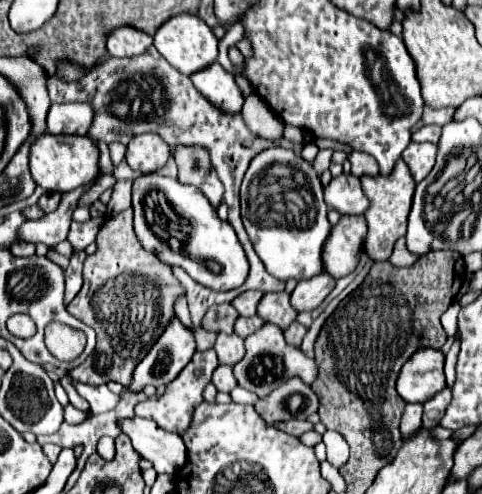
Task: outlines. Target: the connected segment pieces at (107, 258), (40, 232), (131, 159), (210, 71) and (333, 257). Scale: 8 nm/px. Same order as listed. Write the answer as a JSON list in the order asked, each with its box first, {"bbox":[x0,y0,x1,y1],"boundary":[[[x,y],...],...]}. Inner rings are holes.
[{"bbox":[67,209,183,385],"boundary":[[[131,209],[105,221],[97,235],[97,251],[85,259],[83,279],[83,289],[67,305],[67,311],[95,329],[97,347],[93,357],[87,357],[85,363],[71,369],[69,375],[89,385],[103,385],[109,381],[129,385],[133,369],[149,353],[175,315],[173,301],[183,293],[183,287],[173,277],[167,263],[141,247],[133,231]]]},{"bbox":[19,185,89,247],"boundary":[[[89,185],[73,189],[69,193],[63,193],[61,203],[59,203],[59,207],[53,213],[47,213],[47,215],[43,215],[41,219],[35,219],[35,221],[27,221],[21,227],[21,231],[19,231],[21,241],[27,241],[27,243],[45,243],[47,247],[65,241],[69,225],[71,225],[71,213],[77,207],[79,195],[87,187]]]},{"bbox":[127,133,171,173],"boundary":[[[155,133],[135,135],[127,145],[127,163],[141,173],[159,171],[171,157],[171,147]]]},{"bbox":[191,63,243,115],"boundary":[[[219,63],[209,65],[203,71],[197,71],[191,75],[191,81],[195,89],[205,95],[205,99],[213,105],[225,111],[225,115],[237,115],[243,105],[241,89],[237,87],[231,73],[227,73]]]},{"bbox":[323,215,365,279],"boundary":[[[341,215],[339,223],[333,227],[327,239],[327,245],[323,247],[323,265],[331,277],[341,279],[355,271],[363,251],[365,235],[365,217]]]}]

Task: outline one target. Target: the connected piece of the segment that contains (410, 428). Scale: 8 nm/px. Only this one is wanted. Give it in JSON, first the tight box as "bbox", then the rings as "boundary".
{"bbox":[401,405,423,437],"boundary":[[[407,405],[405,413],[401,417],[401,433],[403,437],[409,437],[421,427],[421,415],[423,415],[423,405]]]}

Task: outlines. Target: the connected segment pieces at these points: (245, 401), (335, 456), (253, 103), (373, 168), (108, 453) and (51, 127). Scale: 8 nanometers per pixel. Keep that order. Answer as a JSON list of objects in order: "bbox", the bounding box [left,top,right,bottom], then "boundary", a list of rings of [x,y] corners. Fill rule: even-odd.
[{"bbox":[231,387,257,405],"boundary":[[[235,387],[235,389],[231,391],[231,399],[233,399],[235,403],[241,403],[241,405],[253,405],[253,403],[257,401],[257,395],[251,395],[251,391],[247,391],[247,389],[243,389],[243,387]]]},{"bbox":[323,431,349,469],"boundary":[[[325,431],[323,443],[325,443],[325,447],[327,447],[327,461],[329,461],[335,469],[347,463],[347,459],[349,459],[349,445],[347,445],[347,441],[345,441],[339,433],[335,433],[335,431]]]},{"bbox":[243,93,283,139],"boundary":[[[251,93],[245,97],[243,105],[243,121],[247,123],[247,129],[253,135],[259,135],[263,139],[281,139],[283,137],[283,121],[273,115],[271,107],[263,99],[259,99],[257,93]]]},{"bbox":[347,151,379,177],"boundary":[[[351,151],[349,155],[347,155],[347,159],[349,159],[349,163],[351,163],[351,173],[357,177],[361,177],[363,175],[377,175],[379,173],[379,165],[377,165],[377,161],[371,157],[371,155],[367,155],[367,153],[361,153],[361,151]]]},{"bbox":[97,437,115,459],"boundary":[[[101,437],[99,445],[97,445],[97,453],[103,459],[113,459],[113,455],[115,455],[115,441],[111,437]]]},{"bbox":[47,103,93,135],"boundary":[[[65,103],[51,105],[47,113],[47,133],[61,135],[85,135],[93,119],[93,109],[89,103]]]}]

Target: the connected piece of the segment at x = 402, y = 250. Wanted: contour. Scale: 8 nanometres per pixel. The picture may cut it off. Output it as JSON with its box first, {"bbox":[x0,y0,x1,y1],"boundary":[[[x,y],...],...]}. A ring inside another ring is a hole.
{"bbox":[389,237,417,267],"boundary":[[[401,237],[401,239],[395,243],[395,247],[393,247],[393,253],[391,253],[391,257],[389,257],[389,263],[391,263],[391,265],[397,265],[397,267],[407,267],[407,265],[413,265],[415,261],[417,261],[417,257],[407,251],[405,239]]]}

